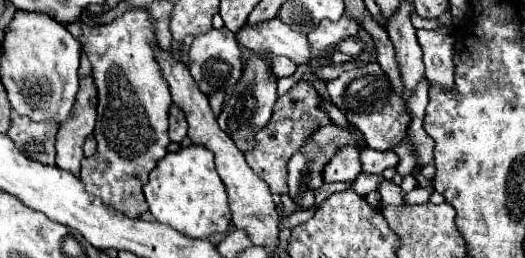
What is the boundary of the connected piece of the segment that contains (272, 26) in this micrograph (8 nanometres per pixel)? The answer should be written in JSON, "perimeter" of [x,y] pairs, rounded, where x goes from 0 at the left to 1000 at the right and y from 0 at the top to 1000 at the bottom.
{"perimeter":[[[526,66],[514,81],[499,81],[491,97],[469,89],[450,128],[450,151],[472,198],[503,213],[503,229],[541,213],[556,229],[564,252],[583,244],[590,229],[590,174],[583,136],[556,120]]]}

